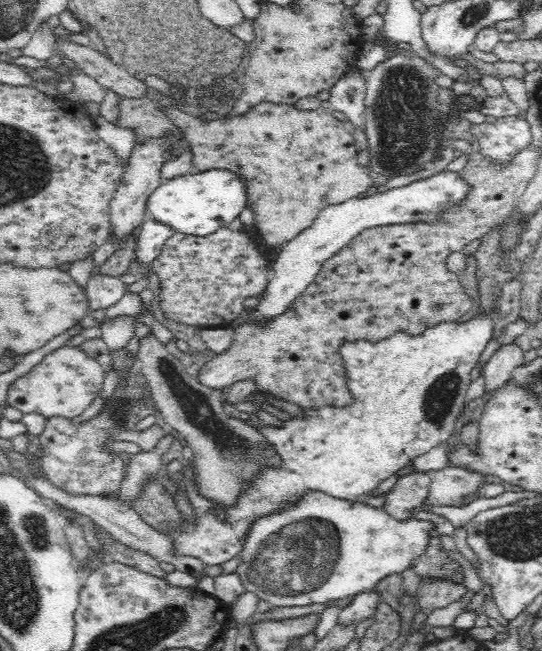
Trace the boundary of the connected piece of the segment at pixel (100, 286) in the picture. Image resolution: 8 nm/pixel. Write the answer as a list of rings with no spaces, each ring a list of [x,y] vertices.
[[[100,273],[88,278],[88,282],[83,288],[86,293],[86,309],[88,311],[108,308],[108,306],[116,304],[127,292],[126,284],[119,278]]]

